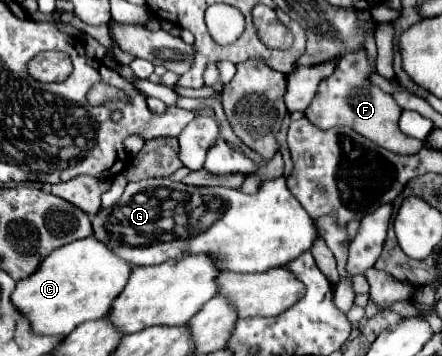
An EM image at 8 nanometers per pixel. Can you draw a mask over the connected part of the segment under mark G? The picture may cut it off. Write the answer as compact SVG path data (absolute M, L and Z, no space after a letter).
M284 176L264 182L256 194L242 194L232 188L198 188L170 178L130 182L114 206L102 208L96 216L92 216L92 230L92 236L98 242L106 244L118 258L124 258L132 266L154 266L188 254L206 254L222 272L242 274L284 266L288 260L300 256L300 252L310 250L312 240L318 234L308 212L294 196L290 196Z

